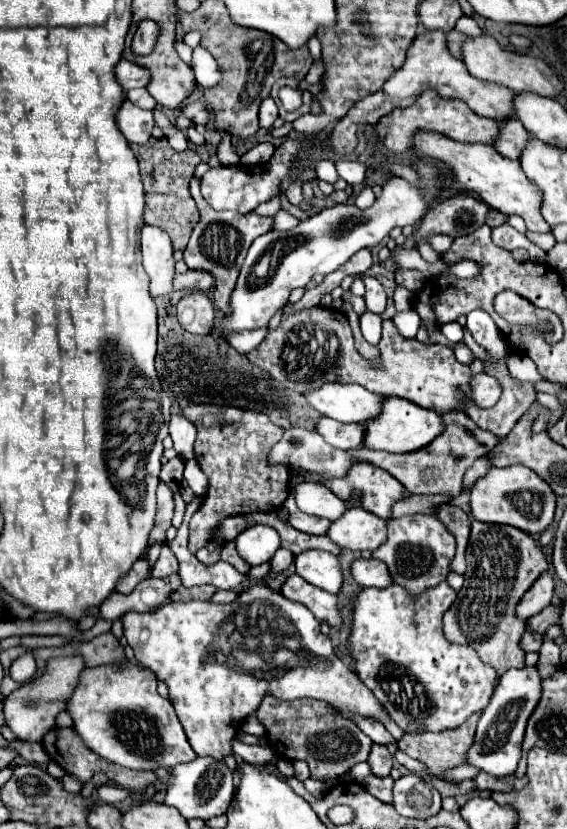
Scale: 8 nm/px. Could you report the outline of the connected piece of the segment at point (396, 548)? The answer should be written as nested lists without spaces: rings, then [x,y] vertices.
[[[412,515],[388,521],[388,539],[382,547],[372,551],[374,559],[380,559],[388,565],[390,577],[396,585],[404,587],[410,595],[422,595],[426,589],[442,583],[450,571],[450,561],[454,557],[454,537],[446,527],[436,521],[434,515]]]

